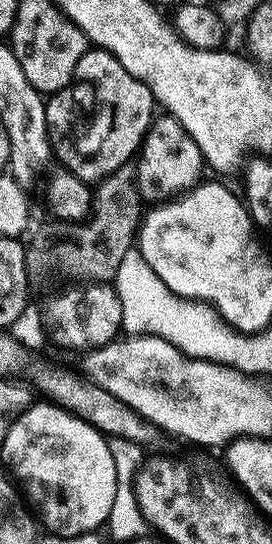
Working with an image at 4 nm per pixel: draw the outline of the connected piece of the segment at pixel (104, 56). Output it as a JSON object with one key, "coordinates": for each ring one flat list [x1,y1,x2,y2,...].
{"coordinates":[[89,49,74,69,74,79,71,82,74,85,78,85,76,80,78,70,82,75,94,77,98,81,98,85,102,85,102,81,104,81,104,93,102,93,104,109,108,105,108,113,112,113,112,125,108,125,108,129,104,129,108,133,108,135,104,135,104,139,112,141,112,165,123,167,139,152,140,144,144,142,144,134,148,132,148,126,153,121,154,100,150,89,146,89,146,85,142,81,138,81,138,77,130,77,130,73,126,73,124,66,109,51]]}

